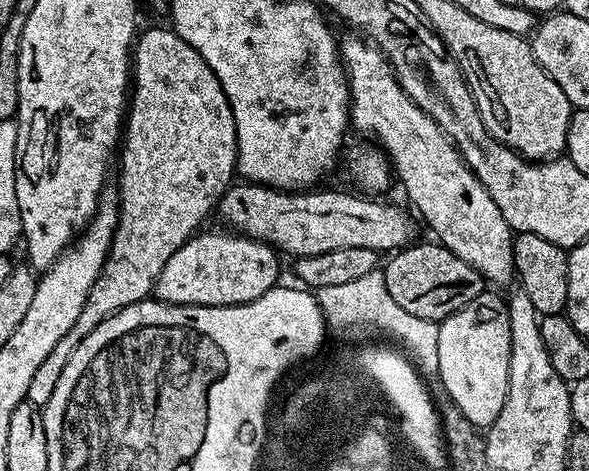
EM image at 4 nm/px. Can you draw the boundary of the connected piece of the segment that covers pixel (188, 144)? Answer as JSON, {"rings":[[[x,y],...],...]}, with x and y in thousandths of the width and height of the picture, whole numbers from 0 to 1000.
{"rings":[[[260,55],[255,64],[244,64],[241,62],[231,74],[229,96],[222,108],[222,206],[216,217],[216,248],[209,259],[209,308],[202,318],[202,335],[205,327],[205,386],[202,384],[202,435],[205,448],[199,461],[195,501],[192,503],[182,552],[171,571],[171,582],[151,616],[148,645],[141,645],[141,662],[134,662],[134,673],[127,677],[127,688],[121,688],[121,699],[100,720],[100,730],[93,730],[93,739],[87,739],[87,747],[80,747],[80,764],[73,764],[73,773],[66,773],[66,781],[53,807],[46,851],[65,866],[73,866],[80,858],[80,849],[87,849],[87,832],[93,832],[93,815],[100,815],[100,798],[107,790],[107,781],[114,781],[114,764],[121,764],[121,747],[127,747],[132,730],[154,705],[161,705],[161,696],[168,696],[168,688],[175,688],[175,679],[182,679],[190,667],[216,654],[222,645],[248,639],[261,622],[270,577],[277,577],[277,561],[284,561],[284,552],[290,552],[290,544],[297,544],[302,527],[343,486],[341,469],[355,452],[360,456],[367,448],[368,427],[389,406],[390,395],[397,393],[399,386],[399,372],[402,369],[402,274],[399,272],[399,246],[392,238],[392,221],[385,212],[385,204],[379,195],[365,153],[355,142],[351,127],[345,127],[345,119],[338,110],[331,110],[331,102],[324,102],[324,93],[317,93],[317,85],[311,85],[294,62],[280,57],[278,64],[273,55]]]}

